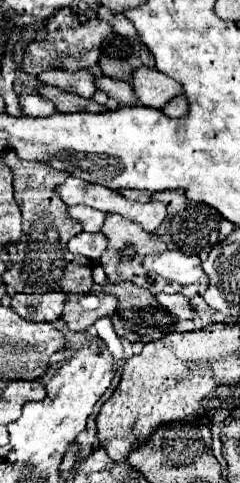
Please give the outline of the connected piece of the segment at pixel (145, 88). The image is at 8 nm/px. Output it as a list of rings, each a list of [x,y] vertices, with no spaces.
[[[148,67],[136,69],[132,73],[130,85],[134,87],[140,103],[154,109],[162,109],[168,101],[182,95],[182,87],[178,85],[178,81],[174,81],[172,77],[168,77],[158,69],[148,69]]]

